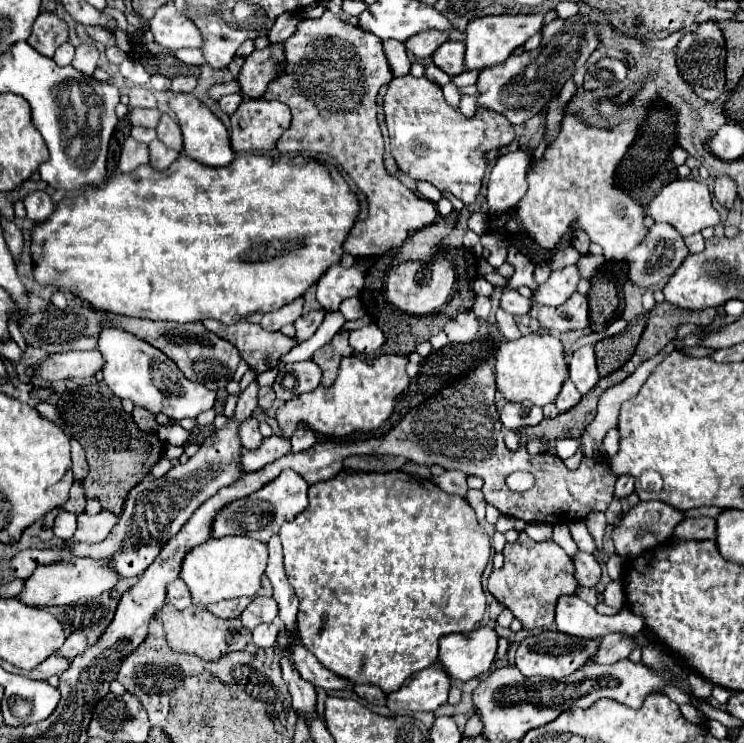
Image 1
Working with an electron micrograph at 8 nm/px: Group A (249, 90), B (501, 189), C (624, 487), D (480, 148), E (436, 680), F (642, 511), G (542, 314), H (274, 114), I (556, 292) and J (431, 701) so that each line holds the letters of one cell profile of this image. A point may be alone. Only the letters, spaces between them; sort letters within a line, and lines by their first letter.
A
B
C
D
E J
F
G
H
I

